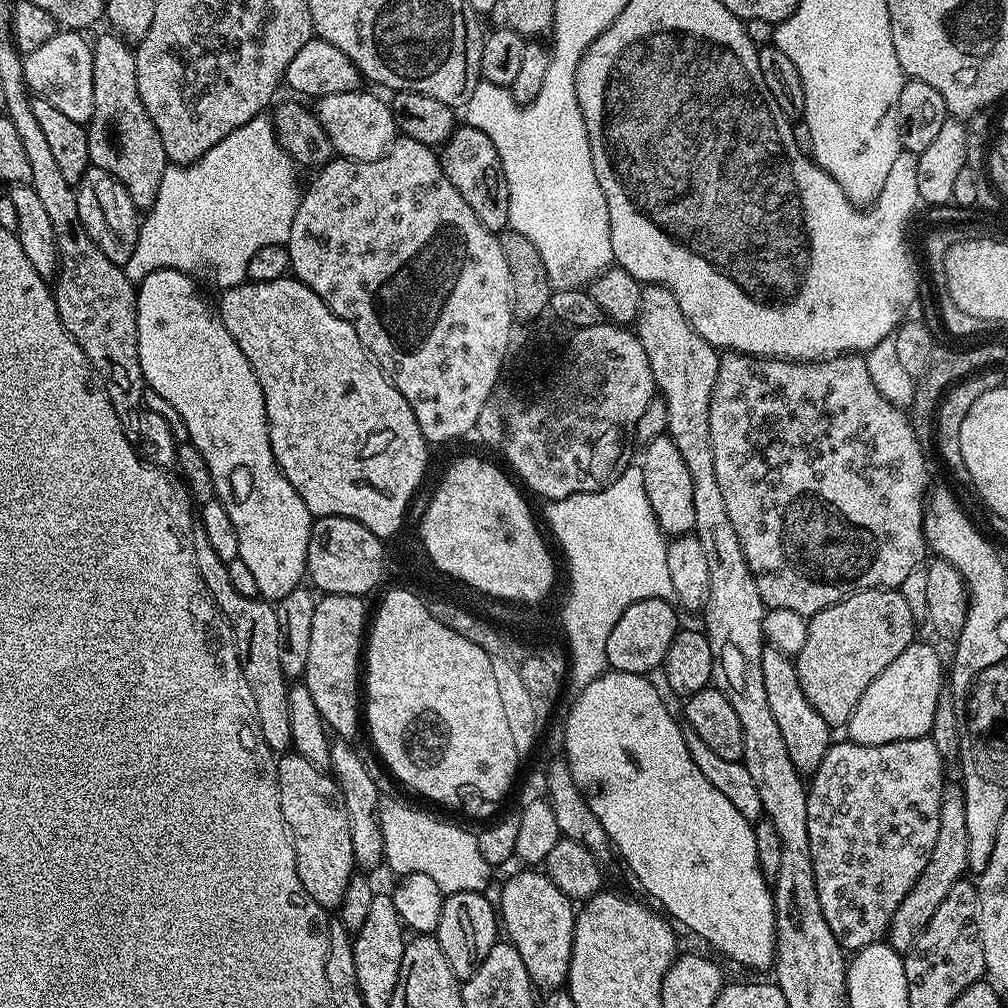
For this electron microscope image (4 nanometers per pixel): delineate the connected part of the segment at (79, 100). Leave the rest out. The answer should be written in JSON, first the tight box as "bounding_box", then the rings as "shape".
{"bounding_box":[23,30,94,128],"shape":[[[58,30],[38,50],[23,53],[24,81],[33,97],[41,96],[66,114],[79,128],[87,128],[94,114],[94,62],[89,37],[76,30]]]}

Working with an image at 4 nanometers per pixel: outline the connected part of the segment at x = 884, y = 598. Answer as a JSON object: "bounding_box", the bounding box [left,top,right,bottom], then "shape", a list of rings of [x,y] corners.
{"bounding_box":[790,590,918,729],"shape":[[[899,590],[841,592],[840,595],[816,605],[803,617],[800,645],[796,647],[790,661],[790,679],[795,695],[802,701],[804,711],[825,728],[839,729],[846,714],[850,714],[850,706],[854,706],[858,694],[862,694],[868,683],[917,639],[916,628],[918,622],[910,614],[910,606],[906,606],[906,598],[902,598]]]}

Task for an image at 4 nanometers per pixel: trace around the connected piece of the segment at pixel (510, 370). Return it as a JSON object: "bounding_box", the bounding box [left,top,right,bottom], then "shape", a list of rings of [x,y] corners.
{"bounding_box":[480,303,656,510],"shape":[[[546,303],[509,323],[504,357],[494,382],[486,390],[480,416],[490,420],[505,458],[516,467],[529,494],[544,510],[551,510],[578,498],[578,494],[618,482],[618,478],[639,465],[638,428],[656,391],[651,356],[637,324],[603,318],[597,325],[581,326],[561,318]]]}

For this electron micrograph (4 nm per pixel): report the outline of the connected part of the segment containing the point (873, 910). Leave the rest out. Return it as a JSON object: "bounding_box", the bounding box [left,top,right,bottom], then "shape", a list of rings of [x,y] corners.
{"bounding_box":[810,736,946,952],"shape":[[[919,736],[913,740],[903,740],[886,746],[841,751],[837,751],[828,761],[828,767],[820,781],[819,791],[810,804],[810,850],[812,851],[814,882],[818,889],[818,898],[823,904],[824,925],[828,927],[831,939],[843,951],[850,952],[850,950],[860,950],[866,946],[875,945],[896,903],[906,896],[910,886],[914,886],[918,874],[922,874],[922,866],[926,866],[930,858],[930,850],[934,850],[934,842],[938,839],[938,810],[946,783],[946,777],[944,777],[946,761],[939,756],[937,747],[928,736]]]}

